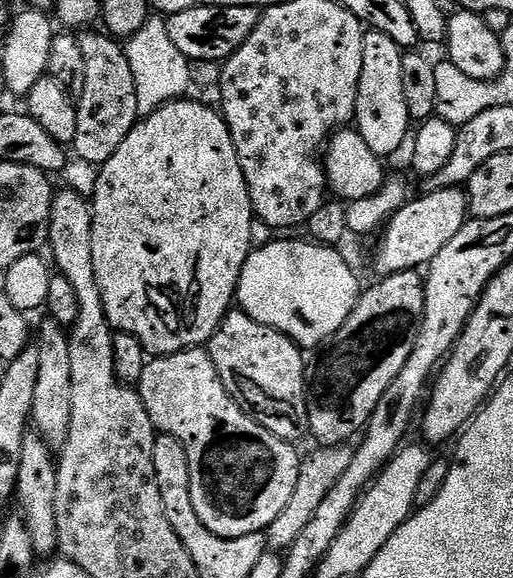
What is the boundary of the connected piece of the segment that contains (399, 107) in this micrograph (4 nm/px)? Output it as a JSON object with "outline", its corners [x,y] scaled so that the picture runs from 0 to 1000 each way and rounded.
{"outline":[[[713,52],[712,76],[708,78],[708,126],[700,133],[700,154],[696,156],[696,197],[692,201],[692,225],[715,244],[723,265],[756,272],[786,251],[786,244],[799,239],[797,218],[801,208],[793,196],[793,175],[786,170],[786,106],[782,104],[786,85],[754,57],[745,54]]]}

